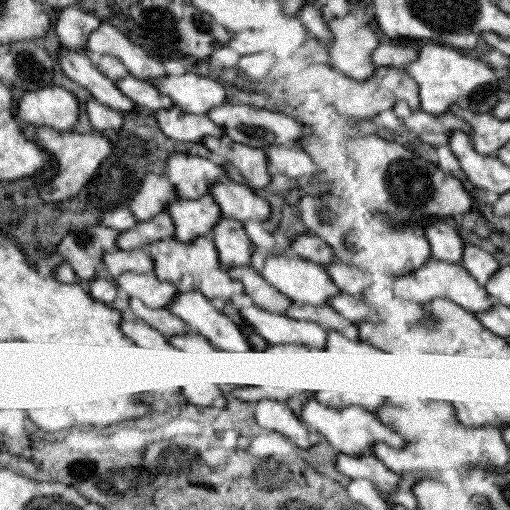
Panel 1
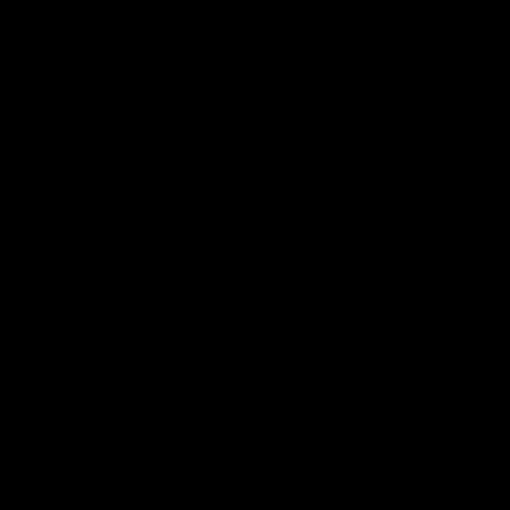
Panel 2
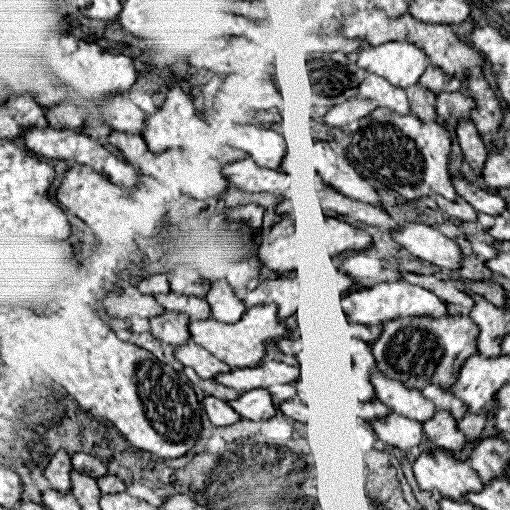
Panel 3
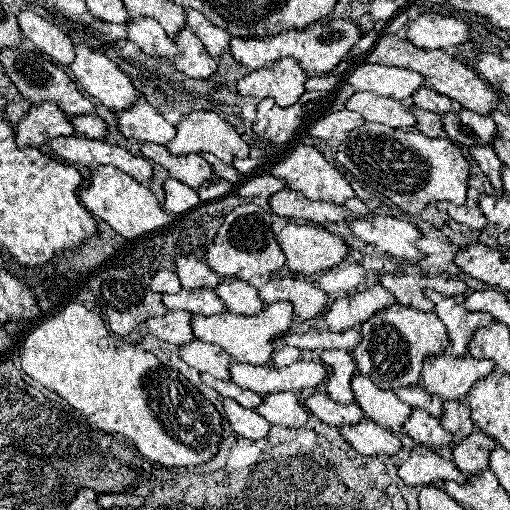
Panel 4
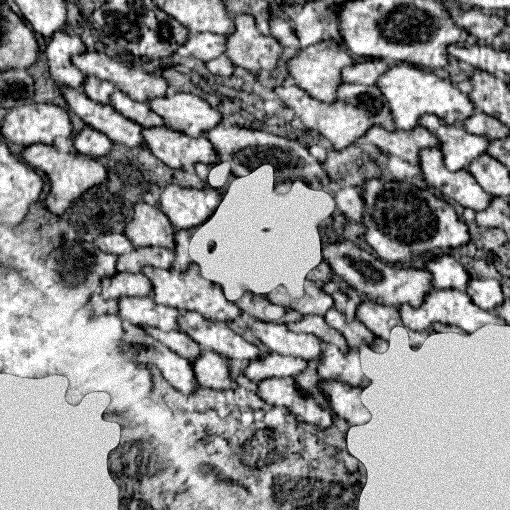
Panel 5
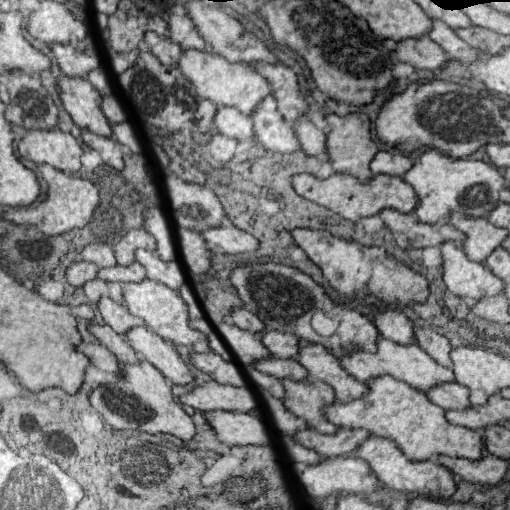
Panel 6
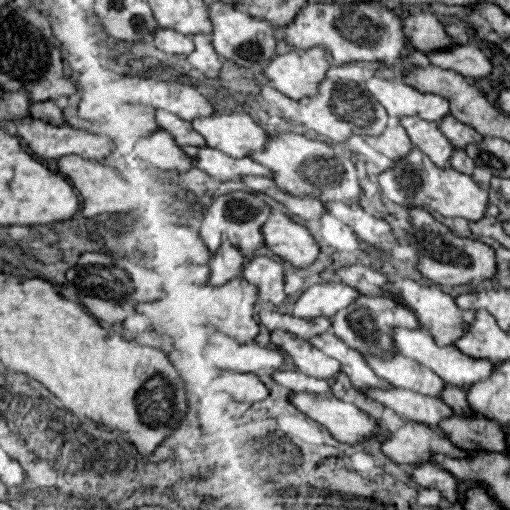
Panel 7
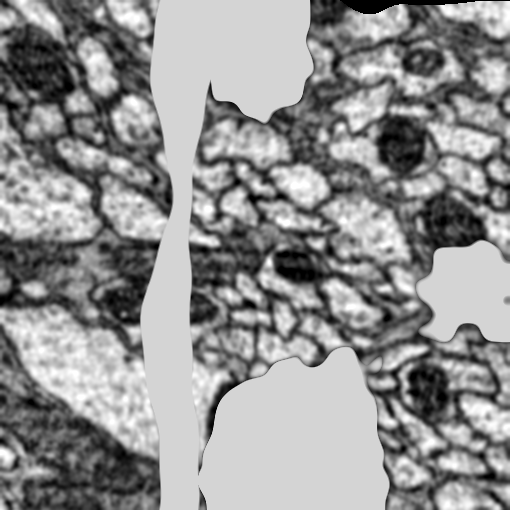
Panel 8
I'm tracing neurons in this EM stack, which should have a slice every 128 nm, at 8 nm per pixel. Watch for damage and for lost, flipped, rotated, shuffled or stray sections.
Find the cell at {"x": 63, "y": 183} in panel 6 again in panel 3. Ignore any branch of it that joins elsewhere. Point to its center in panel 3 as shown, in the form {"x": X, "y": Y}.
{"x": 108, "y": 212}

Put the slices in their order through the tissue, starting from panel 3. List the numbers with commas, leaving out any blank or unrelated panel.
3, 4, 8, 7, 5, 1, 6

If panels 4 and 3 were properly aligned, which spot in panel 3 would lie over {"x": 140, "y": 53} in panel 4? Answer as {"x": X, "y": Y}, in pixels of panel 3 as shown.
{"x": 107, "y": 25}

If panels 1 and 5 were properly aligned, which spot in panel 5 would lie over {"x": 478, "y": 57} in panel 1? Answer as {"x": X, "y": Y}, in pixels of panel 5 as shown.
{"x": 466, "y": 79}

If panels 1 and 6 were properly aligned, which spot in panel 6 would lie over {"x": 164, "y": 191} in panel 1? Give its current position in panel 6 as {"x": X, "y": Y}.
{"x": 154, "y": 254}

